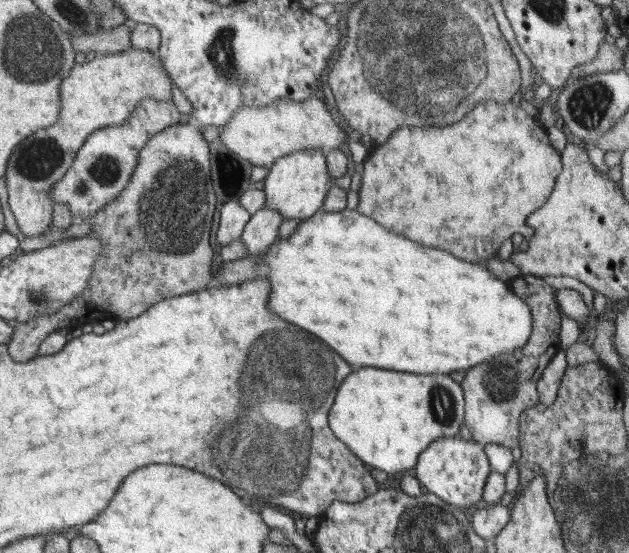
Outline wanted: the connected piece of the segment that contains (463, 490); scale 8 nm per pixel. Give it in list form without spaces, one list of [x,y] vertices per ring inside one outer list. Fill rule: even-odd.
[[[457,436],[443,437],[431,442],[431,445],[419,455],[412,473],[425,492],[435,495],[447,504],[469,508],[482,500],[483,487],[492,471],[484,446],[475,440],[467,441]]]

